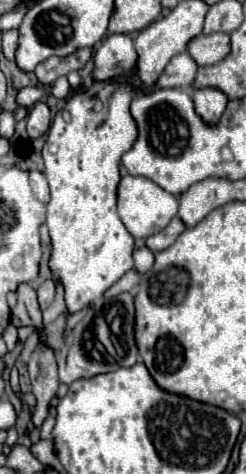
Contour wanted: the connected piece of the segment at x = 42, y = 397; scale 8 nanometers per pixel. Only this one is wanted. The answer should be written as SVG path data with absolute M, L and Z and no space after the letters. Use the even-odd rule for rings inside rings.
M41 347L33 353L29 361L29 377L33 385L33 395L37 399L33 411L33 425L41 427L41 423L49 415L49 407L51 407L49 403L57 395L57 387L59 387L55 353L49 347Z

